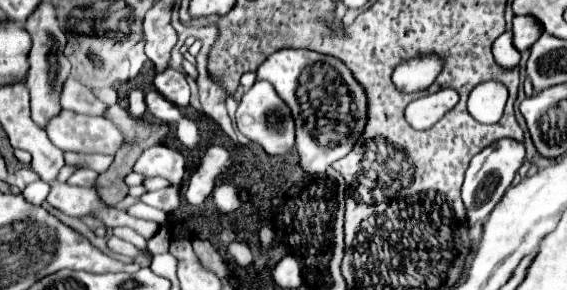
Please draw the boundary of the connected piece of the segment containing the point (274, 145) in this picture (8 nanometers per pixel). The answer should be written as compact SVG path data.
M255 82L251 90L243 94L237 108L237 128L251 142L259 144L267 154L287 154L295 146L295 124L291 120L291 112L287 112L283 100L279 100L267 82Z

